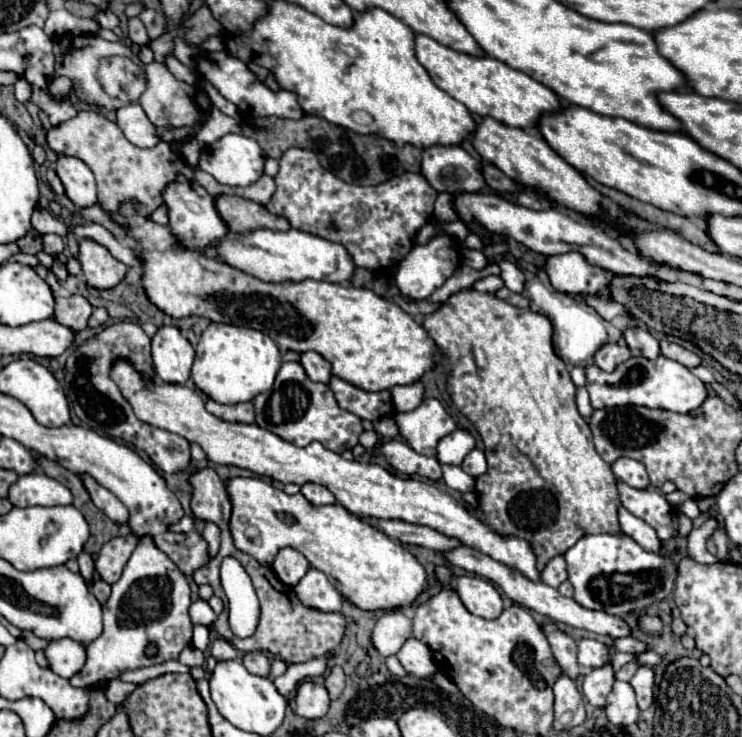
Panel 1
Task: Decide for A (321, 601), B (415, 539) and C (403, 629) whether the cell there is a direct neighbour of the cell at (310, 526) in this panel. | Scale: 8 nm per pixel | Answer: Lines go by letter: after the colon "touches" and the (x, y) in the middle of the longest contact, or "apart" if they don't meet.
A: touches (329, 580)
B: touches (387, 535)
C: touches (395, 610)

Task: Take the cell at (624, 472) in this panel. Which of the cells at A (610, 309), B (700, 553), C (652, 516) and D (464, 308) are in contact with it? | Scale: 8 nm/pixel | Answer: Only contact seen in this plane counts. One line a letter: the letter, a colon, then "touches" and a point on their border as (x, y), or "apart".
A: apart
B: apart
C: touches (631, 485)
D: touches (613, 472)

